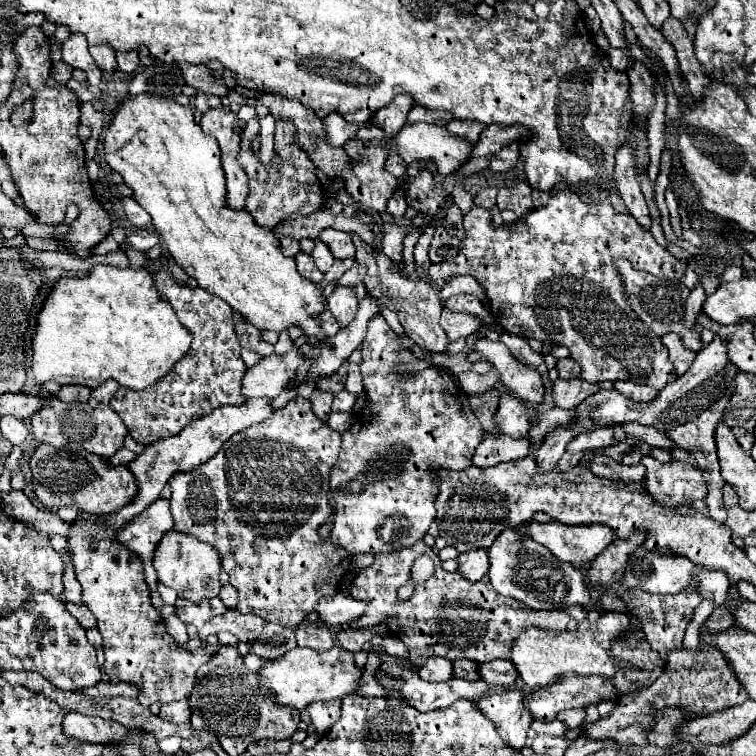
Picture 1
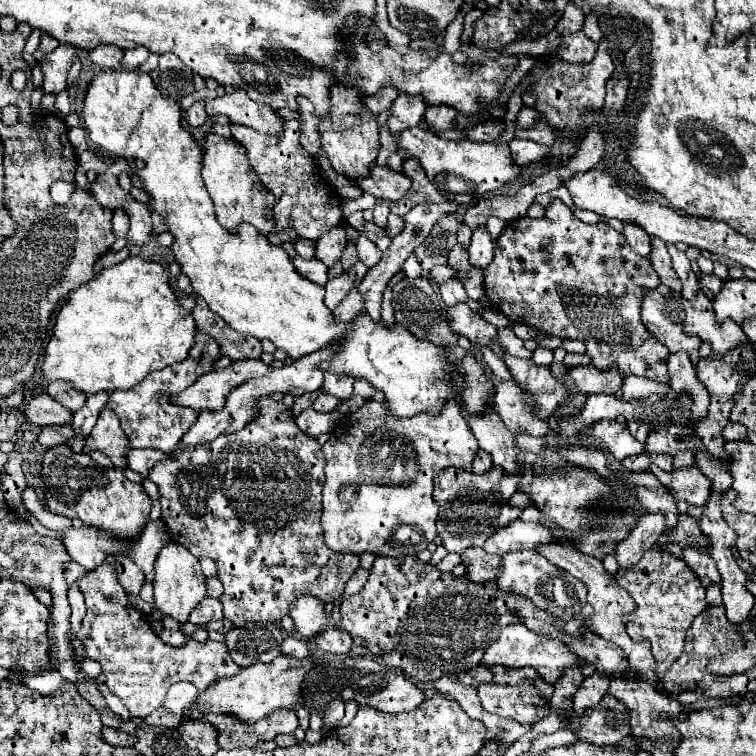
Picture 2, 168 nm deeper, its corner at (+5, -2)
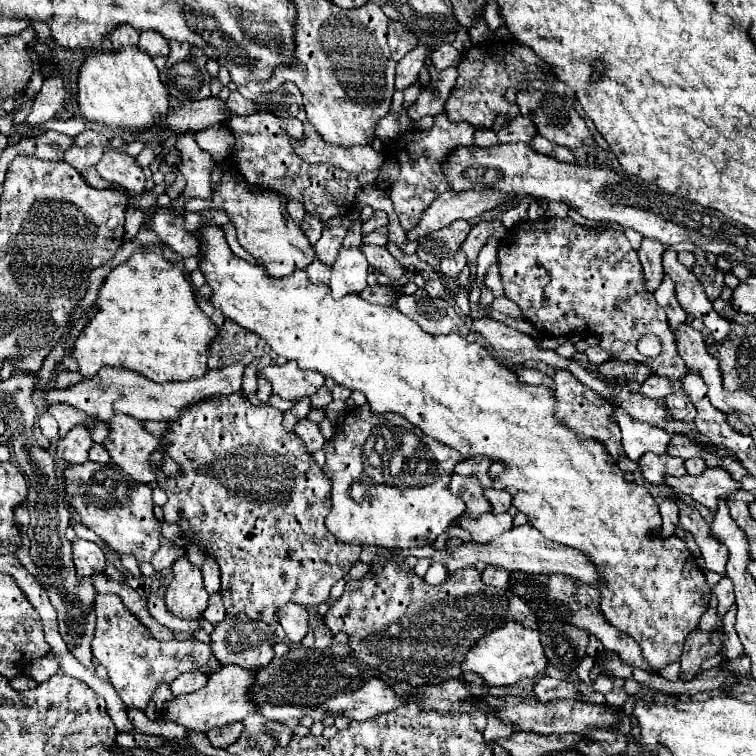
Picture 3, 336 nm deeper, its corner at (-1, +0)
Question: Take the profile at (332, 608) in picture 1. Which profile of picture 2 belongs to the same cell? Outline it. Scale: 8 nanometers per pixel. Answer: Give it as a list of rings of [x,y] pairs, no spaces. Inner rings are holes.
[[[314,595],[298,597],[290,607],[290,617],[294,619],[296,631],[302,637],[314,637],[314,635],[322,633],[330,623],[326,605]]]

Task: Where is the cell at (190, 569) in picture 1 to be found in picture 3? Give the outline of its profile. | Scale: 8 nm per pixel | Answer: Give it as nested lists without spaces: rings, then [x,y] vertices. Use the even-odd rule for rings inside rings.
[[[182,555],[174,567],[174,581],[166,589],[166,607],[178,619],[200,619],[208,607],[208,593],[202,583],[202,571]]]

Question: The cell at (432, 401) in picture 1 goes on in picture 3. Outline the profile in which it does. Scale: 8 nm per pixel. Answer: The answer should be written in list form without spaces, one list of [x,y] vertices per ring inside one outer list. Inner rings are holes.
[[[368,405],[354,407],[338,423],[334,437],[324,443],[324,451],[326,463],[322,471],[332,481],[332,509],[326,517],[326,527],[340,541],[388,549],[412,549],[432,545],[436,537],[444,533],[466,509],[464,501],[452,495],[448,487],[454,465],[462,461],[460,453],[428,437],[396,413],[374,415]]]

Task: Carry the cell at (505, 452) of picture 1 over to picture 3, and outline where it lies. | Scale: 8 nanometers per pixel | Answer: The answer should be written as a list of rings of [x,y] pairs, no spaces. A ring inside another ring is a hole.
[[[479,455],[471,459],[458,463],[454,468],[454,473],[466,477],[475,475],[480,481],[488,480],[489,468],[492,462],[484,455]]]

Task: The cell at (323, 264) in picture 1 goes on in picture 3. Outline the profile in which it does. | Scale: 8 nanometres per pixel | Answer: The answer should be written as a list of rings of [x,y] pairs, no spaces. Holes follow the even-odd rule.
[[[306,213],[306,215],[304,215],[304,221],[300,223],[300,229],[302,229],[302,233],[312,241],[312,245],[316,245],[316,241],[320,239],[320,233],[322,233],[322,223],[320,223],[318,217]]]

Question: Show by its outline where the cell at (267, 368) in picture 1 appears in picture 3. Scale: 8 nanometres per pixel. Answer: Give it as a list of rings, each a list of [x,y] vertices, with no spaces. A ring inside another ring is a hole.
[[[228,365],[220,369],[208,369],[204,377],[192,381],[154,383],[152,379],[128,369],[100,369],[100,373],[96,373],[92,379],[82,379],[72,387],[48,389],[44,399],[46,405],[66,403],[84,411],[86,415],[98,417],[104,423],[108,423],[116,413],[124,413],[140,421],[172,421],[172,417],[176,417],[184,405],[192,405],[192,401],[200,401],[200,397],[238,393],[242,389],[242,373],[244,365]]]

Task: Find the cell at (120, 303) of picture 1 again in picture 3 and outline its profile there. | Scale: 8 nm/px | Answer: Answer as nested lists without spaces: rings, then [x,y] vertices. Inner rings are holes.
[[[136,251],[126,263],[114,267],[104,279],[96,303],[98,313],[92,317],[90,325],[82,329],[74,345],[74,359],[80,365],[78,371],[82,377],[94,377],[102,367],[130,369],[144,373],[144,377],[152,377],[152,381],[188,381],[208,371],[206,361],[210,345],[216,341],[220,329],[198,307],[192,283],[188,283],[182,269],[166,261],[160,253]]]

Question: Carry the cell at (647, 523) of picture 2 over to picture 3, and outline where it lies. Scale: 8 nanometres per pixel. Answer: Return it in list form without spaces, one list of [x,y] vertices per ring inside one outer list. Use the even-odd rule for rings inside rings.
[[[664,499],[660,503],[660,517],[662,524],[658,535],[662,538],[674,535],[674,529],[678,527],[678,505],[676,505],[676,501]]]

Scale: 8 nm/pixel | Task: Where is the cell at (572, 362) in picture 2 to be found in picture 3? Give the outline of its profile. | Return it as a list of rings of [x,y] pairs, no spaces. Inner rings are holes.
[[[596,345],[596,347],[588,347],[588,349],[584,351],[584,355],[588,357],[588,361],[590,361],[592,365],[602,365],[604,361],[610,361],[610,359],[612,359],[610,353],[606,353],[604,349],[600,349],[600,345]]]

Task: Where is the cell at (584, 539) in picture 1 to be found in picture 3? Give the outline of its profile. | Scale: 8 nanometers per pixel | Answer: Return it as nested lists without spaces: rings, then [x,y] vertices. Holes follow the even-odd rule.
[[[482,513],[478,517],[464,515],[458,519],[458,525],[470,533],[474,543],[488,543],[488,539],[512,529],[512,515],[510,513],[500,515]]]

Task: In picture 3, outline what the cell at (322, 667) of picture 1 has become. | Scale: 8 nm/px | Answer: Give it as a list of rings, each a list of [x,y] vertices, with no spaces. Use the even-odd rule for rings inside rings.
[[[226,665],[210,675],[204,689],[200,689],[196,693],[174,697],[172,701],[168,701],[162,709],[158,709],[158,717],[162,721],[178,723],[190,731],[206,733],[210,729],[224,727],[234,721],[242,721],[246,715],[256,713],[256,707],[248,699],[250,689],[252,689],[252,671],[240,669],[238,665]]]

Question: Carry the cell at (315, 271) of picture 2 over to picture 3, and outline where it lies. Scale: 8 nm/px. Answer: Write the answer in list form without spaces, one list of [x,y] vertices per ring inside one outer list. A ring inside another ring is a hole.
[[[314,261],[312,265],[308,265],[306,273],[308,273],[308,279],[312,283],[328,283],[328,277],[330,277],[330,265],[324,265],[320,261]]]

